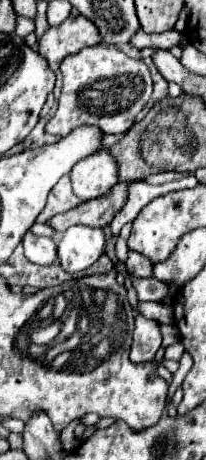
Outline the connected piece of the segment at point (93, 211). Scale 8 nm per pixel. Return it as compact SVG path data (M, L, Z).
M121 182L107 196L83 202L69 212L57 214L51 220L47 220L47 224L59 234L75 224L91 226L91 228L105 228L105 226L109 226L115 212L121 210L125 198L127 198L127 182Z

